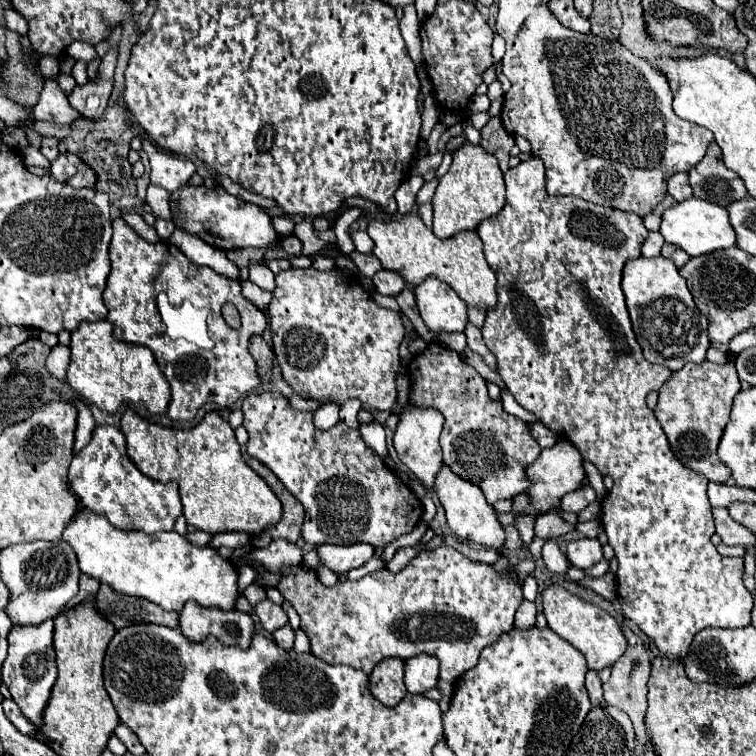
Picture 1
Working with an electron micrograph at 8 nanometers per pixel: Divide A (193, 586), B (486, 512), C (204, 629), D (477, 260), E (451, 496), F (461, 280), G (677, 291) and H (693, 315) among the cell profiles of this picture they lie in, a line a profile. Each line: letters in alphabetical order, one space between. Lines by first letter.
A
B E
C
D F
G H

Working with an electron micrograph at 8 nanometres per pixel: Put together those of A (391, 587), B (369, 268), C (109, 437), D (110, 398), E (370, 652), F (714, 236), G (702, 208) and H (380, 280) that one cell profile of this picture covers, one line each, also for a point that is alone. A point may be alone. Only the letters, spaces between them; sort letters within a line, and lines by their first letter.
A E
B
C
D
F G
H

